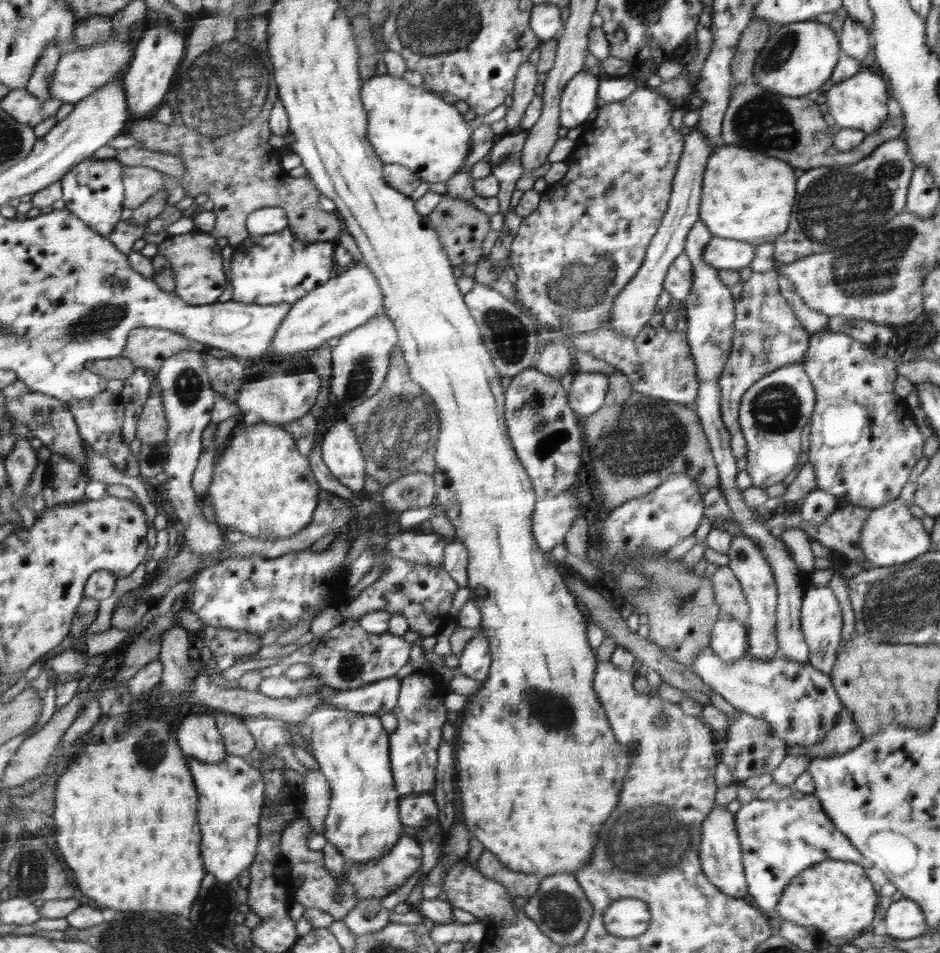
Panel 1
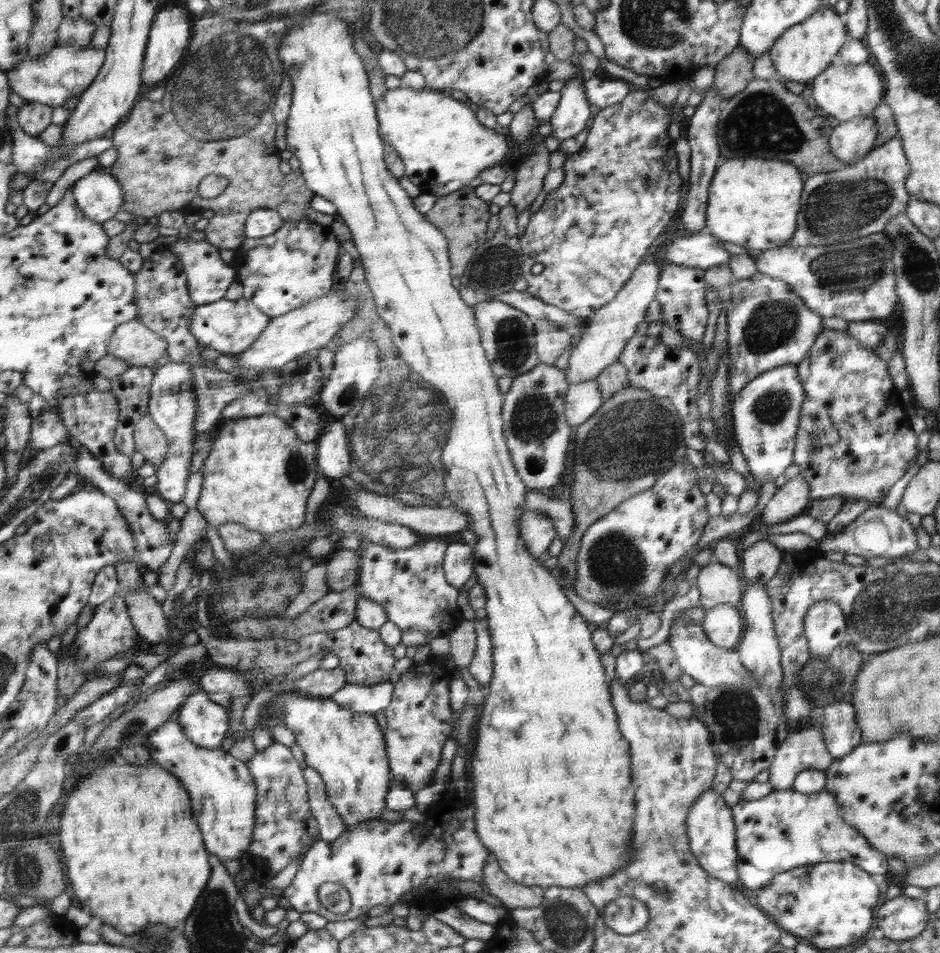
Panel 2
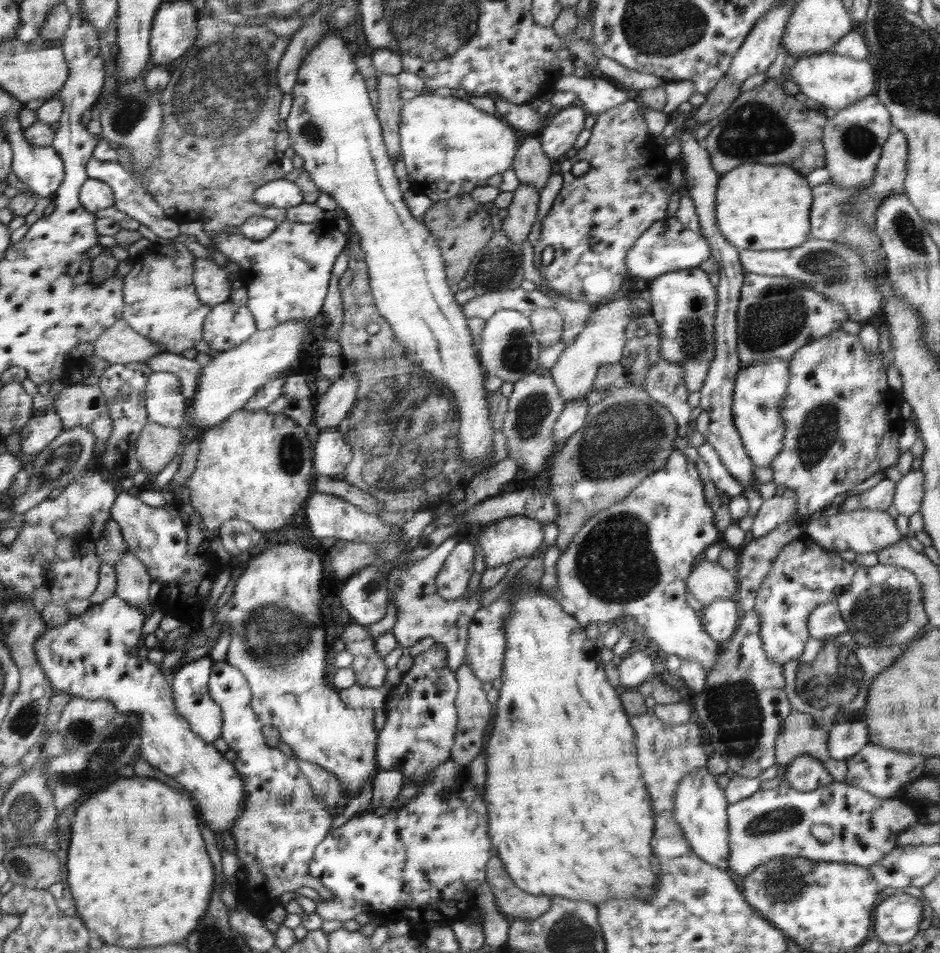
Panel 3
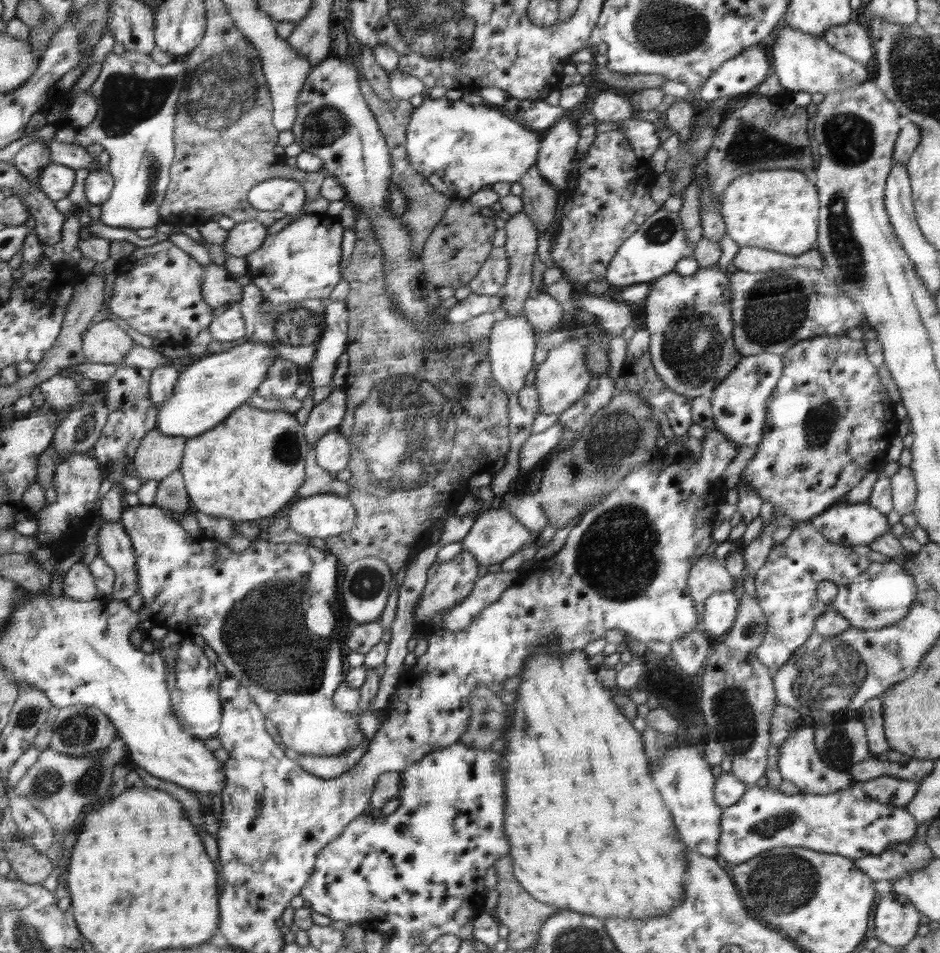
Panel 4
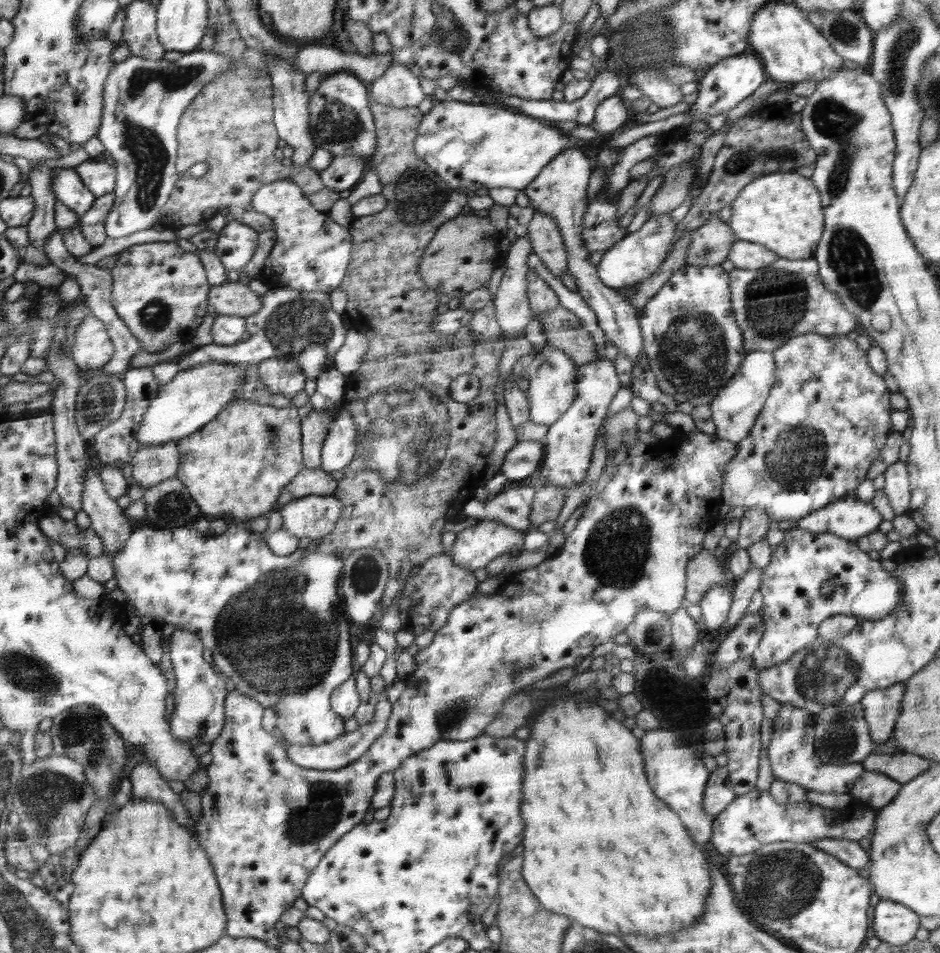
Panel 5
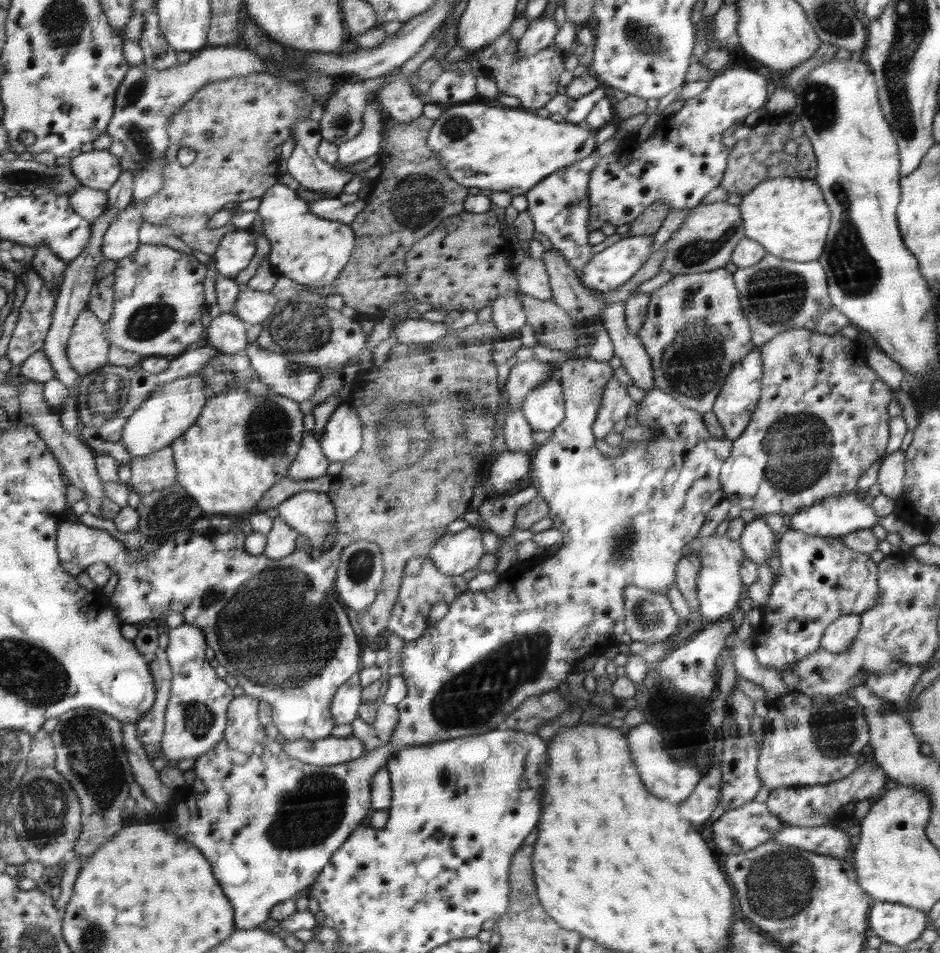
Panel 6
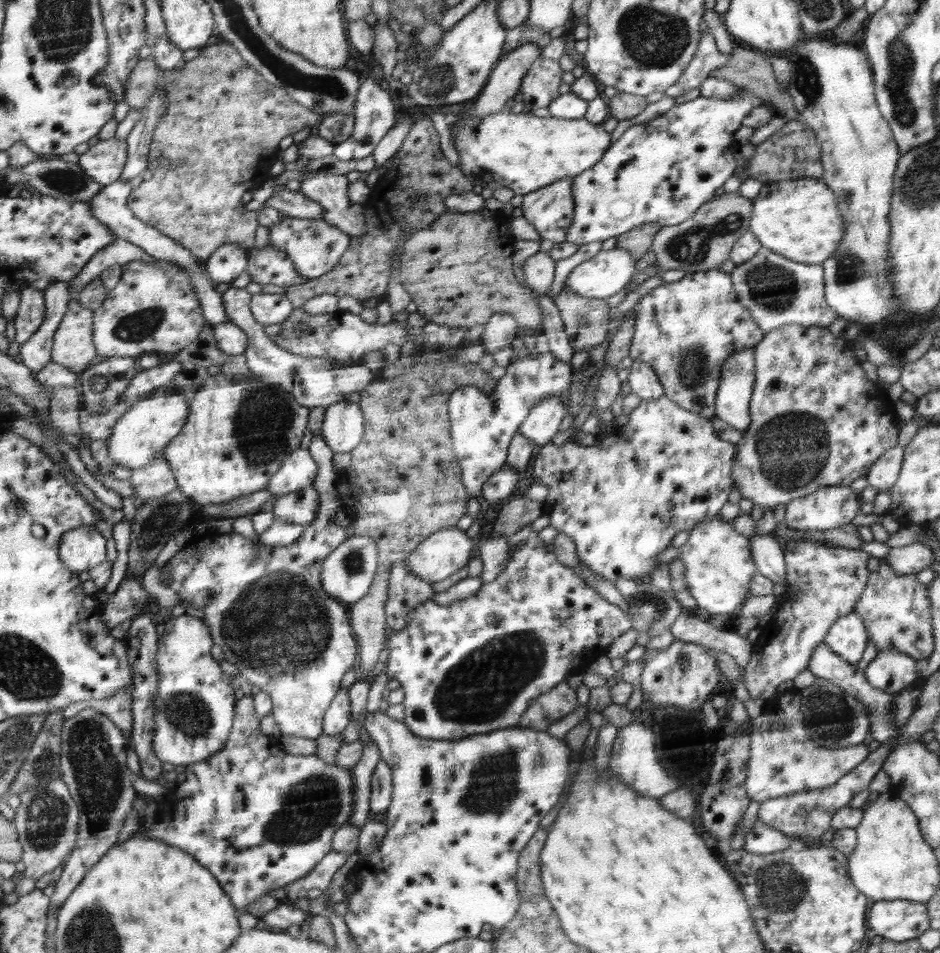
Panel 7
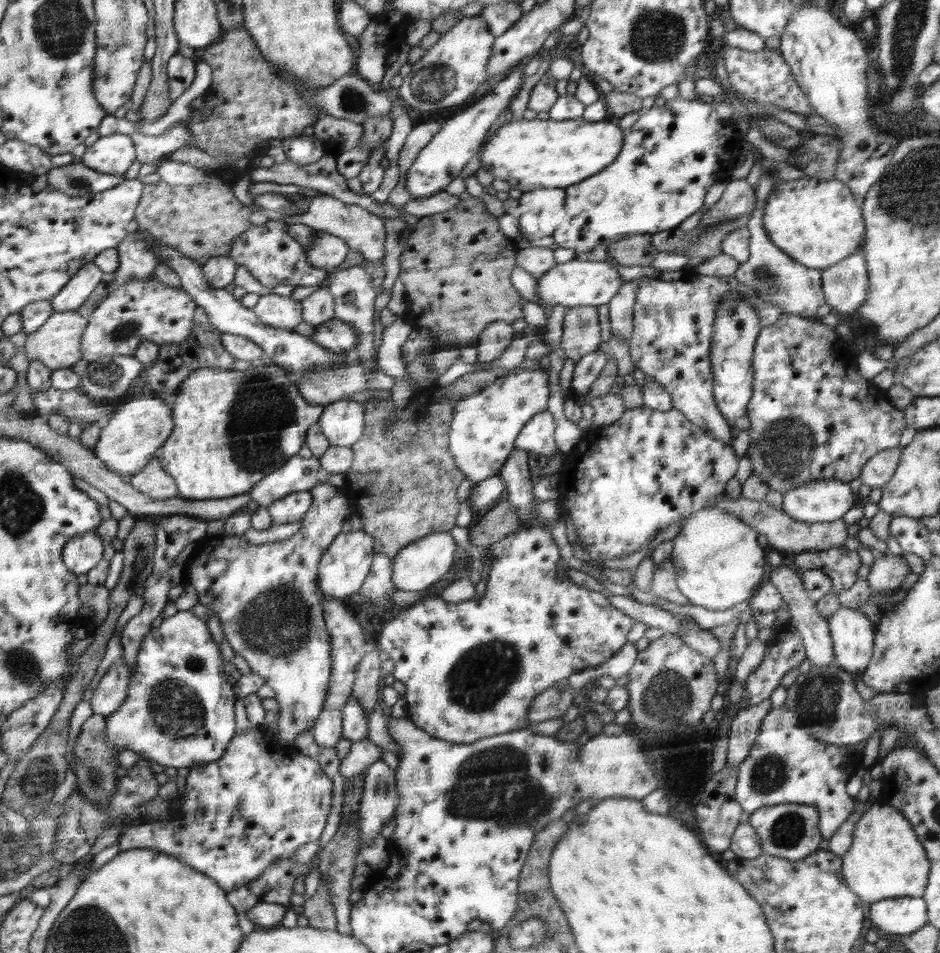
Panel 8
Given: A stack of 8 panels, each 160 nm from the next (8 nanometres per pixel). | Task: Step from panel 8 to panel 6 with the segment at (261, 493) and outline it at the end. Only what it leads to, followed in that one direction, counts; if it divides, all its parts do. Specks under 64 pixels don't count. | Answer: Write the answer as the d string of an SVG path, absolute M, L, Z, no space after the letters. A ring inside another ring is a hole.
M311 431L306 432L306 438L302 439L302 449L286 477L299 481L325 475L330 462L322 453L320 445Z

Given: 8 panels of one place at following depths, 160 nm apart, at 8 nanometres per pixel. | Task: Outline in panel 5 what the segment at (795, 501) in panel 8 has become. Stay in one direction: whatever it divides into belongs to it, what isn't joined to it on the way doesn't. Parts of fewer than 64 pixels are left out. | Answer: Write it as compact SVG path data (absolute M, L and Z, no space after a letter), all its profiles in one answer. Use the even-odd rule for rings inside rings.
M842 498L804 516L798 527L808 532L826 532L857 541L877 531L882 522L883 516L871 502Z

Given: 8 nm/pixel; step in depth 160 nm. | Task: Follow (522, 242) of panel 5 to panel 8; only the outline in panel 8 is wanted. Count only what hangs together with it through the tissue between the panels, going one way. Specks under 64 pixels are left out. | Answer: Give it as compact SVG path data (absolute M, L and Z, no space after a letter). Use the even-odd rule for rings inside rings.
M494 321L482 331L478 344L478 362L492 362L496 360L506 347L514 340L512 324L506 321Z

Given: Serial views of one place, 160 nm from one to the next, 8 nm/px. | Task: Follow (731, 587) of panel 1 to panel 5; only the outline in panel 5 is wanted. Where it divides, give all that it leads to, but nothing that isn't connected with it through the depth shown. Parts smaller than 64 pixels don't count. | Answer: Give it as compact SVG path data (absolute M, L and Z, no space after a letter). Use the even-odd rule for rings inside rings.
M702 550L689 560L686 576L686 604L700 603L713 586L725 582L725 574L719 560L707 550Z

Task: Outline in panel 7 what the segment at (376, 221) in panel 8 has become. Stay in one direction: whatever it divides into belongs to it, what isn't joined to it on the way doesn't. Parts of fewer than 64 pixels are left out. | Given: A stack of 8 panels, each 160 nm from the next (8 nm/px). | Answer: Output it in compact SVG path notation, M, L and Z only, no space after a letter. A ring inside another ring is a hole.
M318 171L307 175L301 183L300 193L322 207L322 219L328 224L346 231L350 238L365 233L365 208L363 204L353 203L348 198L346 175Z

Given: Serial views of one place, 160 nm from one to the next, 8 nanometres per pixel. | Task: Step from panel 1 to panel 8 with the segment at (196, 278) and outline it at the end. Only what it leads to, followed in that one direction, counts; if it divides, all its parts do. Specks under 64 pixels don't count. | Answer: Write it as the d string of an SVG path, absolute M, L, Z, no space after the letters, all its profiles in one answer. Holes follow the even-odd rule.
M275 293L259 295L256 306L251 308L264 324L292 330L303 321L300 301Z

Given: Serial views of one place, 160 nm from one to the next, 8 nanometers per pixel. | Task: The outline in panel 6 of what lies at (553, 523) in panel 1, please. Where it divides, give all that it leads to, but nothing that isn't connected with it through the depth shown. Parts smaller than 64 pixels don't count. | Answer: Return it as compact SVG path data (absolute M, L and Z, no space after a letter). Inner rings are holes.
M474 527L456 534L447 532L442 540L435 543L427 556L444 574L464 574L466 570L476 568L480 558L484 556L482 534L479 530L474 530Z

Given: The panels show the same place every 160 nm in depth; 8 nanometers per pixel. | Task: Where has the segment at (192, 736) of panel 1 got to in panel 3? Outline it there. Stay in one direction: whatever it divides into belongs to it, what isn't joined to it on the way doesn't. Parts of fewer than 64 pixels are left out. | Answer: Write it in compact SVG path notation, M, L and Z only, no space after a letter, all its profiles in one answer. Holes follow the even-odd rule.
M203 656L191 663L181 664L172 673L171 683L174 689L174 700L177 704L177 712L185 717L192 729L202 740L210 743L218 740L223 731L223 714L221 708L208 694L209 676L212 674L212 658Z

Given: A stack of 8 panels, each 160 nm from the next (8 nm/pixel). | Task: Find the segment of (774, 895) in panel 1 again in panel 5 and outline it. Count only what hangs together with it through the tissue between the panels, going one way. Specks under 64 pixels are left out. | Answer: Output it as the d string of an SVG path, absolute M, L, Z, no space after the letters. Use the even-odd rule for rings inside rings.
M754 789L737 796L713 820L713 835L710 843L727 856L742 856L757 851L761 845L780 843L786 840L808 843L822 838L860 842L873 836L877 810L855 801L843 809L827 808L812 803L779 803L768 790Z

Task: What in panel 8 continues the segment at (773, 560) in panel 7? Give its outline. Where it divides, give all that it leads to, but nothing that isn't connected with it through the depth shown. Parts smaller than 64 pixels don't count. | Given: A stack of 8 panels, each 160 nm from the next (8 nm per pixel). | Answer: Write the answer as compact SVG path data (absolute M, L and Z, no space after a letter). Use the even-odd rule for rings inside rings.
M786 565L778 567L768 566L767 580L769 580L782 595L785 602L789 604L792 619L790 622L797 628L800 638L803 640L804 652L810 665L814 667L826 667L835 662L835 652L831 639L829 621L819 616L816 602L808 598L802 579Z

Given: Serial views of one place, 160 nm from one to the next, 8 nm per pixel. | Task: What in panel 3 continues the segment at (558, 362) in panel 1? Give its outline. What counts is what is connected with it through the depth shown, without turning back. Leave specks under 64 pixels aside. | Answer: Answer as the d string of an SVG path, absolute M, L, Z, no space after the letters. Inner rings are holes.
M557 307L538 308L528 316L535 334L536 340L542 348L546 348L560 342L565 328L563 313Z

